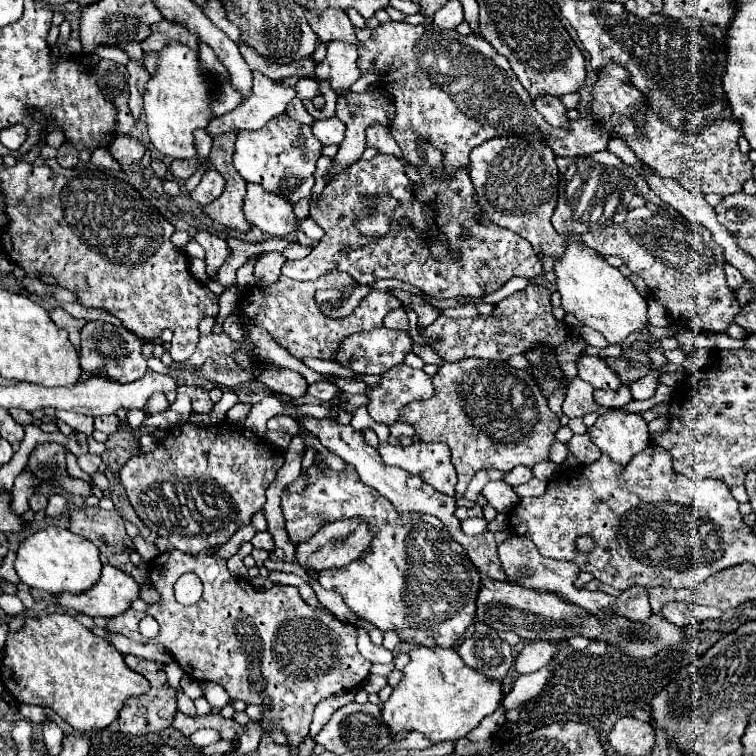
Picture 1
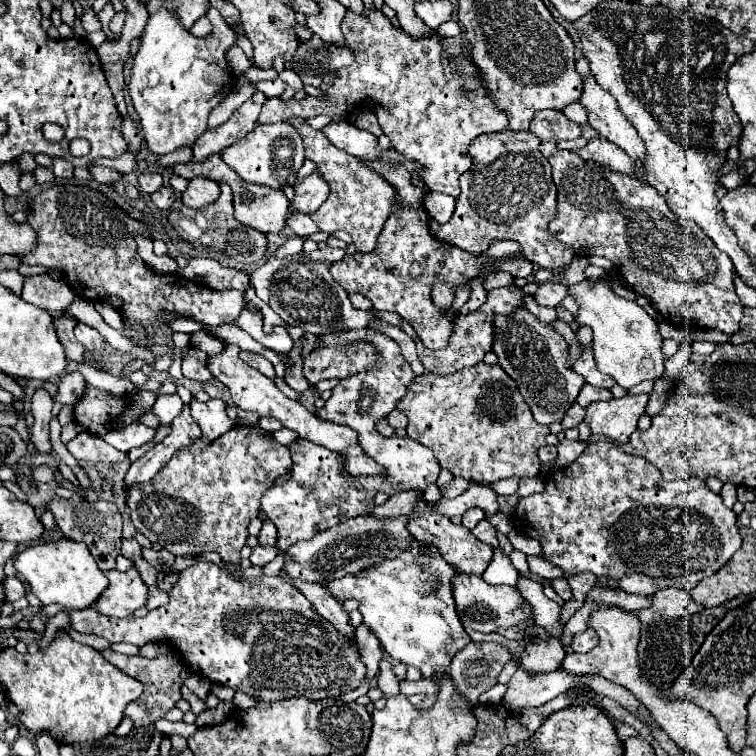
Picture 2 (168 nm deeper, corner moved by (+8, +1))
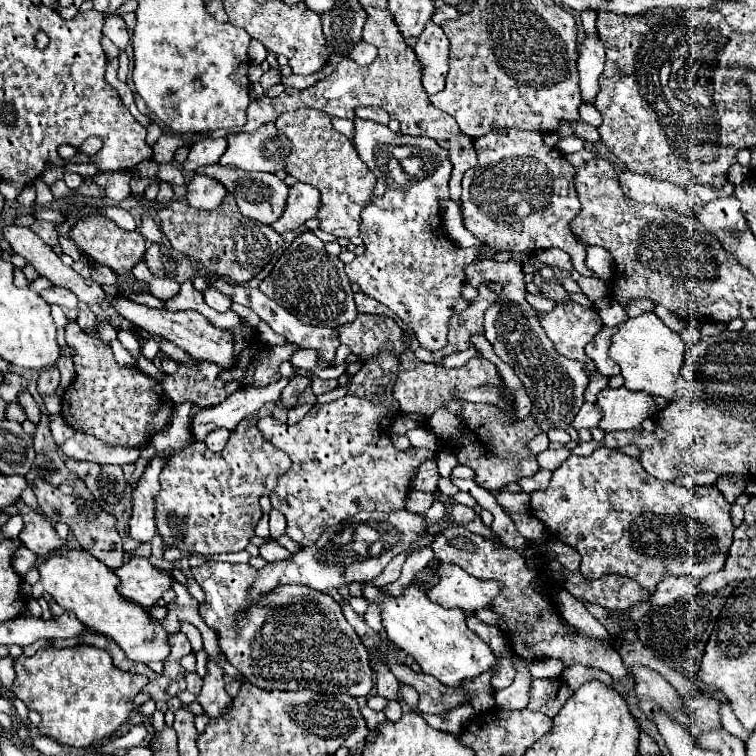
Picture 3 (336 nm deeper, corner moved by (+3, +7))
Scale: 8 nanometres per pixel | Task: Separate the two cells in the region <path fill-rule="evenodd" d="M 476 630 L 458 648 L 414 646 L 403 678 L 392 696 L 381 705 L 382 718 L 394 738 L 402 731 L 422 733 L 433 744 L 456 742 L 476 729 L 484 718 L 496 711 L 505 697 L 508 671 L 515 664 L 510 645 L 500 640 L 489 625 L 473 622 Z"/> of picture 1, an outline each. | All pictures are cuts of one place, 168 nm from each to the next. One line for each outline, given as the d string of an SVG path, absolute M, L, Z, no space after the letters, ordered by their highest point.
M477 621L473 624L475 633L459 644L458 655L487 679L506 683L508 671L515 664L510 645L501 641L498 632L489 625Z
M414 646L410 662L403 669L403 678L394 687L392 696L381 705L382 718L394 738L402 731L422 733L433 744L456 742L476 729L484 718L496 711L505 697L505 683L487 679L468 667L457 648Z

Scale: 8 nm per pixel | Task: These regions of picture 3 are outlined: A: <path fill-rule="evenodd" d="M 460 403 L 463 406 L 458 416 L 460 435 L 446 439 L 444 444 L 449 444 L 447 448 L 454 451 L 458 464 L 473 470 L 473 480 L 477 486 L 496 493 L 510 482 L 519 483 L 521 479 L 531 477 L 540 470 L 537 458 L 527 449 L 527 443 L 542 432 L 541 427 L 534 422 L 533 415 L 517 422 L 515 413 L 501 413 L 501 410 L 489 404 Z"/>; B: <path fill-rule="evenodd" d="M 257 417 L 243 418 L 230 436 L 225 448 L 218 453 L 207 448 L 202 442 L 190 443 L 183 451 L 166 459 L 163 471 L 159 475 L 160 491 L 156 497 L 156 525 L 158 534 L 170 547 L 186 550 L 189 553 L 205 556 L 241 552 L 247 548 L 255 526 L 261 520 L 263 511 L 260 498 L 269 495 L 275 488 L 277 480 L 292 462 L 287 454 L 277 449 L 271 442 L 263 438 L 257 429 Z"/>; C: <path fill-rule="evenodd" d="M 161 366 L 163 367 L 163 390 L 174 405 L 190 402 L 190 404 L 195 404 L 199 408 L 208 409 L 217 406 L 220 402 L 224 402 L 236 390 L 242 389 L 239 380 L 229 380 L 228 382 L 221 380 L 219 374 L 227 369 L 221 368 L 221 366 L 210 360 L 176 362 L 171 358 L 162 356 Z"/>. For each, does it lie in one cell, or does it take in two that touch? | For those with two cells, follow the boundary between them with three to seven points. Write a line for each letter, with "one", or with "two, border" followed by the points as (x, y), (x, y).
A: one
B: one
C: one

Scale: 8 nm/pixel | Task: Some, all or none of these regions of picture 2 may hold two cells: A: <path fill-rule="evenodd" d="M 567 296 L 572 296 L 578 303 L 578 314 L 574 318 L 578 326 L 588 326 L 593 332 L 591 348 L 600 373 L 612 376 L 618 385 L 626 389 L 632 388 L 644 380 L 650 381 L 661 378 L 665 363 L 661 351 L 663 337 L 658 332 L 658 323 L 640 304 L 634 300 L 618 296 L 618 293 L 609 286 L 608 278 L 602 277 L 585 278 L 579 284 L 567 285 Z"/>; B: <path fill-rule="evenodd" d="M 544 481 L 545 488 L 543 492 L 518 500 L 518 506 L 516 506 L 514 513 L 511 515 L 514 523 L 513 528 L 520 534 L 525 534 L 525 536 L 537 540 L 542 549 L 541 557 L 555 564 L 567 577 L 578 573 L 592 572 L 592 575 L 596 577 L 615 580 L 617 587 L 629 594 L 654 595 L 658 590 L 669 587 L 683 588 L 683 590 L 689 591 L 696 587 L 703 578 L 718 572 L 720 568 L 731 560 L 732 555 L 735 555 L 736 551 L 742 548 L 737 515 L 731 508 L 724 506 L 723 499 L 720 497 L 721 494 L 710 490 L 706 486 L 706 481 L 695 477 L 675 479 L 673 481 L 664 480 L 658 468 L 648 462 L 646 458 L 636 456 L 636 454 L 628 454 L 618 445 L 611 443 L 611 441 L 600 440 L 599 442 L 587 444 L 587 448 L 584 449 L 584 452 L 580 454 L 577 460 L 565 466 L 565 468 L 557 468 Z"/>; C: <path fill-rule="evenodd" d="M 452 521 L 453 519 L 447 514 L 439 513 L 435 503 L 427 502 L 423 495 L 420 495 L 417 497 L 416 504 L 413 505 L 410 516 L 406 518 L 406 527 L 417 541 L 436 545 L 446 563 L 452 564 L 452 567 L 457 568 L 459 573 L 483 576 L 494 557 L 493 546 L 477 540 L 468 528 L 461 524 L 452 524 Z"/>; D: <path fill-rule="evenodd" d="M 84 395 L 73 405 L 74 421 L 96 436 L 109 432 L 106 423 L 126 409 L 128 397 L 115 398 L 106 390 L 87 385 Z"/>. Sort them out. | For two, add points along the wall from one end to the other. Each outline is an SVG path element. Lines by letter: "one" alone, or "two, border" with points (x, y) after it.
A: one
B: one
C: one
D: one

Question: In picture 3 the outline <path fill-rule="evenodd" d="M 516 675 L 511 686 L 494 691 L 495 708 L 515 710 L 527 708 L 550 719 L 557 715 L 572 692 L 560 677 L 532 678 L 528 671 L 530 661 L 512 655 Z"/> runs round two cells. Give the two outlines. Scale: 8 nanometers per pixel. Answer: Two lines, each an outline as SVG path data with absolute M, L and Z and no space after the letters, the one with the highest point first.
M512 655L516 675L511 686L494 691L495 708L515 710L527 707L529 689L531 689L531 674L528 671L530 661L522 660Z
M560 677L532 678L527 710L544 714L550 719L557 715L572 692L569 684Z

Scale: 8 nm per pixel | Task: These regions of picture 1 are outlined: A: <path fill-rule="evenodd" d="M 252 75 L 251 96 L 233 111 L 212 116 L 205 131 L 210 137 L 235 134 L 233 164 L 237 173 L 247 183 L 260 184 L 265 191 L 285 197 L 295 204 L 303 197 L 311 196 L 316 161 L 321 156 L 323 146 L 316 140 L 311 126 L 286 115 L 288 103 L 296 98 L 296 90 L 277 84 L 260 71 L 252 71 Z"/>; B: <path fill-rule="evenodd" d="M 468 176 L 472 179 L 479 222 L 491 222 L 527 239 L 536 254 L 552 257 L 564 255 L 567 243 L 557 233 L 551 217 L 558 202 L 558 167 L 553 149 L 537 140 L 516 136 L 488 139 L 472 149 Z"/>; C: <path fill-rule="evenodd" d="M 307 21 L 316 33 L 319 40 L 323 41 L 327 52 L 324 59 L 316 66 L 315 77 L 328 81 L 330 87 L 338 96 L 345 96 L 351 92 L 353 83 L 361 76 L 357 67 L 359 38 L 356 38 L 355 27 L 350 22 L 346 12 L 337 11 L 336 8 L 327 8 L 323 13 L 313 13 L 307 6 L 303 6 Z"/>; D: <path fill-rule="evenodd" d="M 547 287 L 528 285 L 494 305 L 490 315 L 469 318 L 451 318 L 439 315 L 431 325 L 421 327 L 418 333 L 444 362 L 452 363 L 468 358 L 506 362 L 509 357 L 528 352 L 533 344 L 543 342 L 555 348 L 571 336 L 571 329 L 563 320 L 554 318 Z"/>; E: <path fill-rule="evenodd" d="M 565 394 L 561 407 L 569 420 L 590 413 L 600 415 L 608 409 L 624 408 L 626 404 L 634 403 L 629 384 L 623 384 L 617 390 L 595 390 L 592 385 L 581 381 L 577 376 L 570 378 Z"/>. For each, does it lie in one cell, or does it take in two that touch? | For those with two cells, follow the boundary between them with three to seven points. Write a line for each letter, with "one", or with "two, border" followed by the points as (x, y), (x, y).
A: two, border (285, 112), (273, 116), (259, 128), (242, 130), (236, 135)
B: one
C: two, border (326, 43), (331, 39), (340, 39), (357, 47)
D: one
E: two, border (594, 389), (592, 392), (593, 399), (598, 404), (608, 408)

